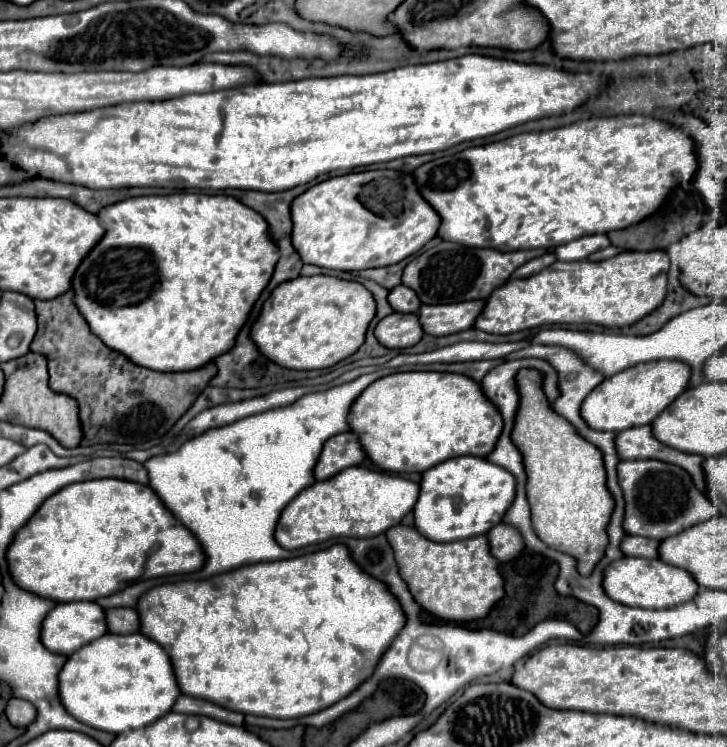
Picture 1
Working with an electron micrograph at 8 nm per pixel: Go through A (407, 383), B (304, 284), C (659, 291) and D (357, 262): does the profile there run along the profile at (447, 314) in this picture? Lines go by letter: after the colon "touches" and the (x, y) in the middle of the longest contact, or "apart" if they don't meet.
A: apart
B: apart
C: touches (479, 313)
D: apart

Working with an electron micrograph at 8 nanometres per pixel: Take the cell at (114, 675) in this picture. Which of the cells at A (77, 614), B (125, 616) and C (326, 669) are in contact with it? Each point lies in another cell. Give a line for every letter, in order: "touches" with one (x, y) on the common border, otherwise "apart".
A: touches (87, 643)
B: touches (123, 633)
C: touches (167, 656)

